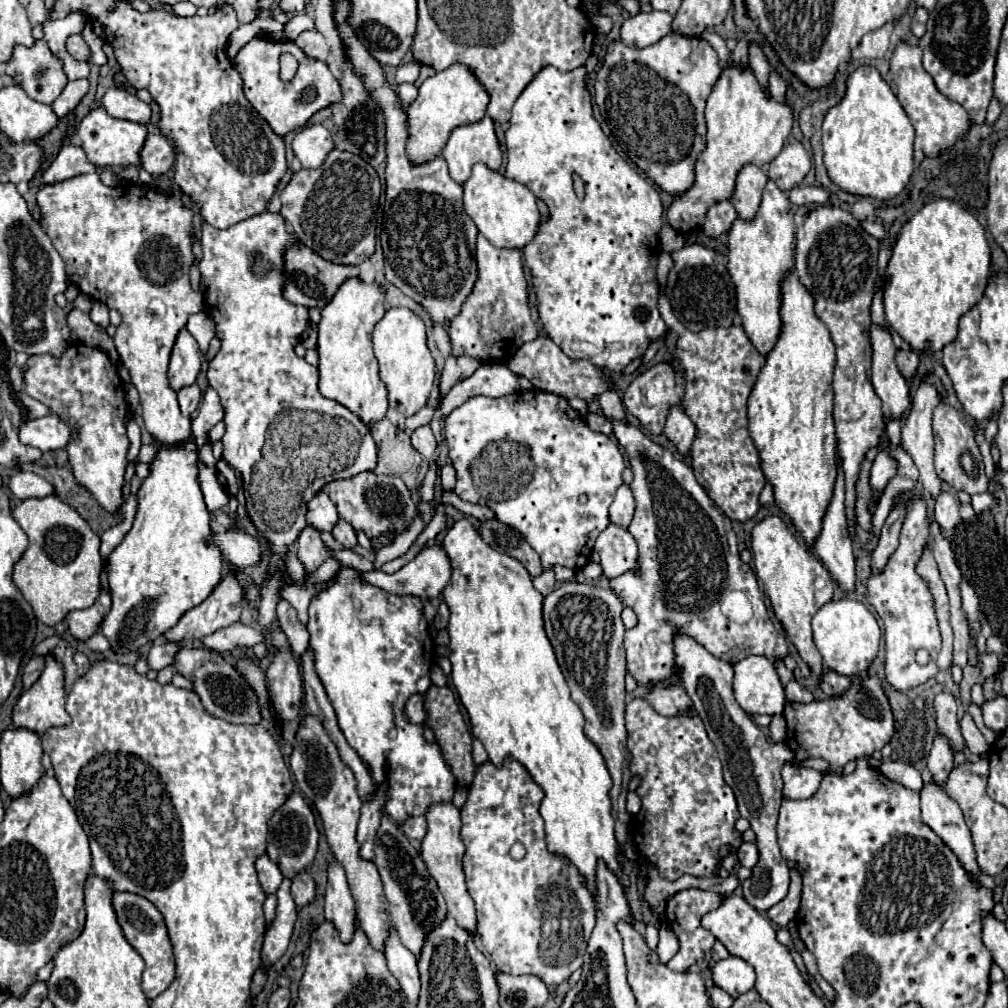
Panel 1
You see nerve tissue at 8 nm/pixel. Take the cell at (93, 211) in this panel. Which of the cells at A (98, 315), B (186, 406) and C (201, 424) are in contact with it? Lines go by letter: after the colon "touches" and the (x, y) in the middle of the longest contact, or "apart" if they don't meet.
A: touches (103, 302)
B: touches (179, 407)
C: touches (190, 427)

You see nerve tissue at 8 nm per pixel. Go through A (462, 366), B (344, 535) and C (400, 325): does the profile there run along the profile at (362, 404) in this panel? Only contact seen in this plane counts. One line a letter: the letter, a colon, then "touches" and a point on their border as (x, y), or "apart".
A: apart
B: apart
C: touches (378, 361)

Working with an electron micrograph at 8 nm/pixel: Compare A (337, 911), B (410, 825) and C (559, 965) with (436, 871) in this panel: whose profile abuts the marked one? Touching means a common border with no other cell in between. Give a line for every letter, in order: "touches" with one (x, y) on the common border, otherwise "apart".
A: apart
B: touches (426, 828)
C: touches (464, 873)

